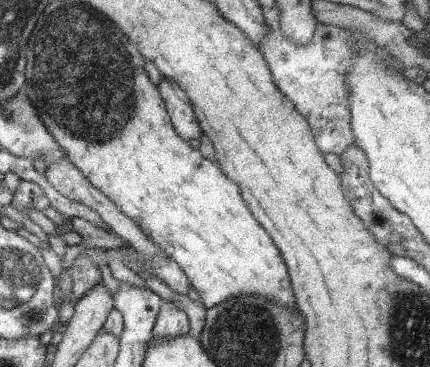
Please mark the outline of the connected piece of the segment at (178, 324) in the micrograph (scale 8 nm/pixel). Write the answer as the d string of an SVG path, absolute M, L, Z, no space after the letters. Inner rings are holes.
M163 301L152 331L154 339L179 337L190 331L190 321L185 311L174 302Z

